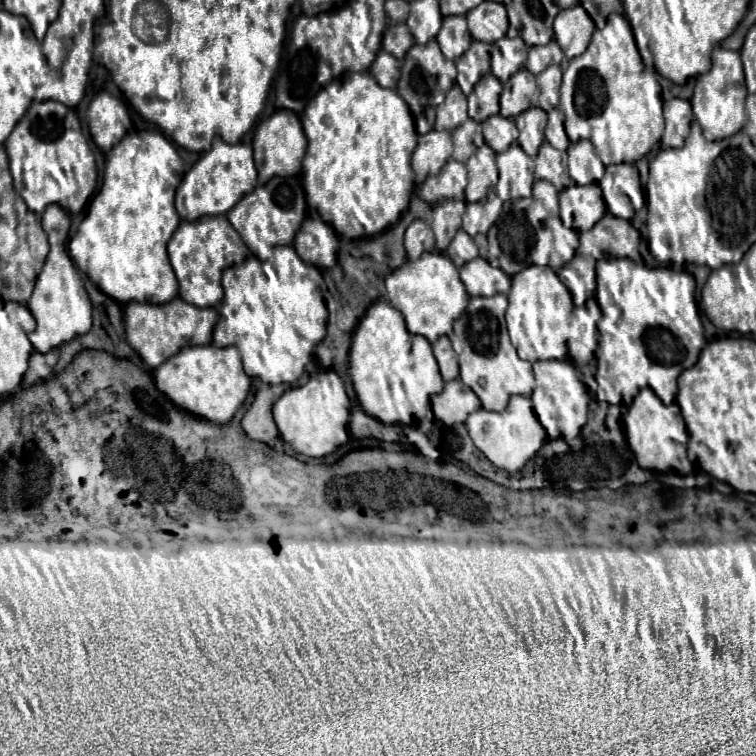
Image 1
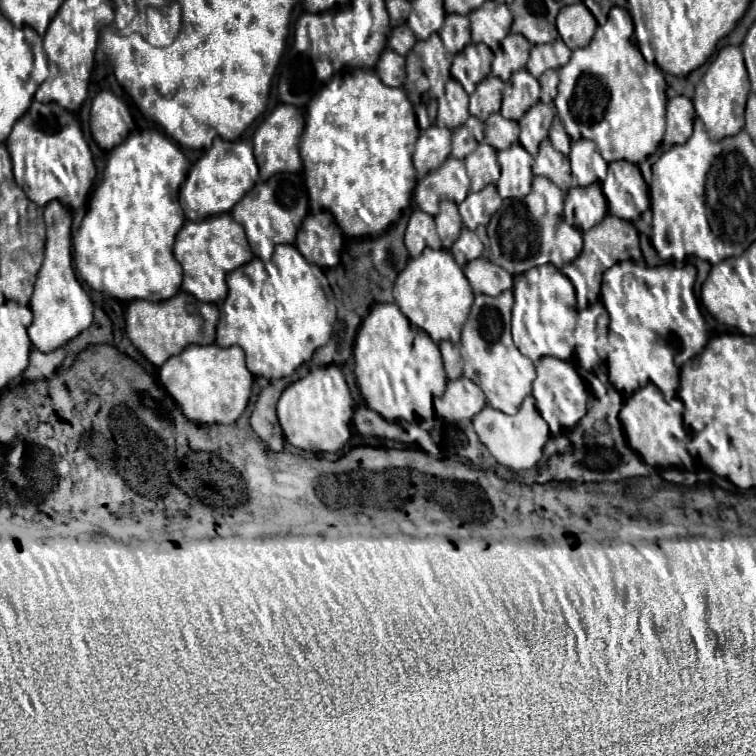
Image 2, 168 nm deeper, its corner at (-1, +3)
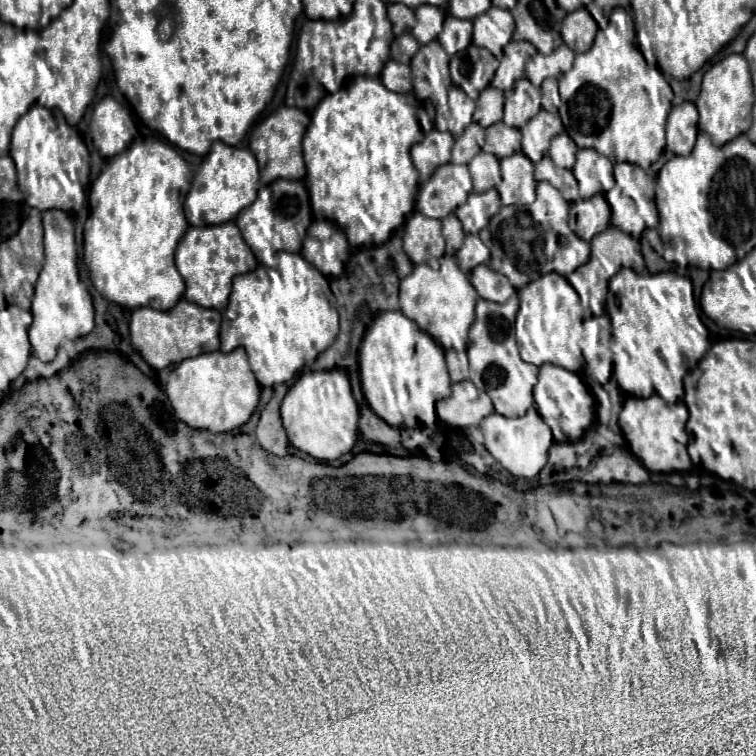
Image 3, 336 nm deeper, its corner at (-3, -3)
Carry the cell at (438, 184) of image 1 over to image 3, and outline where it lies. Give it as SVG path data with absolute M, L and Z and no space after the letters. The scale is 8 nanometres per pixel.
M439 166L419 190L417 210L429 218L443 220L465 202L471 190L473 188L467 166Z

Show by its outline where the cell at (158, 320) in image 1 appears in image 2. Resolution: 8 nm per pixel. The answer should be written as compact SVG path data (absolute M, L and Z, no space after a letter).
M179 292L171 300L151 302L132 300L127 307L127 336L133 346L155 366L161 366L167 358L179 354L189 344L213 344L219 310L215 304L199 302L187 292Z

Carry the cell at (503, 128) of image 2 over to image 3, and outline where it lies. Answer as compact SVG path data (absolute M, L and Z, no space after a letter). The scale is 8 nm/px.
M497 122L485 128L485 152L491 152L497 158L505 158L521 150L521 132L517 128L509 128L503 122Z

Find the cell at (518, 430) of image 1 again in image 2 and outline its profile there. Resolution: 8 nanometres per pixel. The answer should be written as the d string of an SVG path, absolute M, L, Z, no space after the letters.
M527 396L523 400L523 404L521 404L521 408L515 416L509 416L501 410L485 406L483 412L479 412L479 416L475 416L473 426L475 426L475 432L477 432L479 440L487 446L487 450L495 456L495 460L499 464L515 470L515 472L533 468L541 458L545 442L549 440L547 422L543 420L543 416L539 416L533 396Z

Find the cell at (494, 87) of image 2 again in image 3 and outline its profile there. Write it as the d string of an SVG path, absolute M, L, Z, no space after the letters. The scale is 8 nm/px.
M487 86L481 94L479 94L479 100L477 100L477 110L473 114L473 121L477 124L481 124L483 128L499 122L503 118L503 92L493 88L493 86Z

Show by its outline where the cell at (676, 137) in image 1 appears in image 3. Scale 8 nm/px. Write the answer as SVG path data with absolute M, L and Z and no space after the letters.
M693 102L673 106L667 118L667 150L679 156L689 156L697 138L697 108Z

